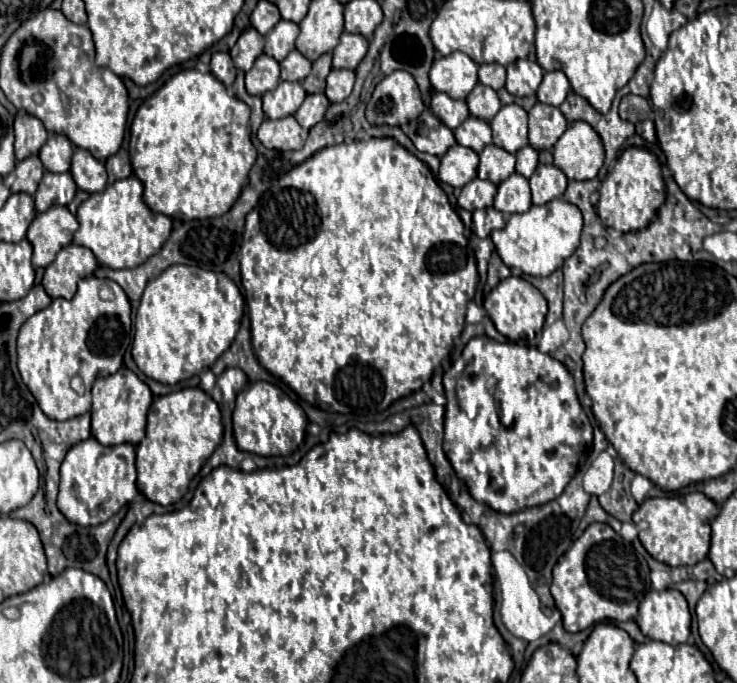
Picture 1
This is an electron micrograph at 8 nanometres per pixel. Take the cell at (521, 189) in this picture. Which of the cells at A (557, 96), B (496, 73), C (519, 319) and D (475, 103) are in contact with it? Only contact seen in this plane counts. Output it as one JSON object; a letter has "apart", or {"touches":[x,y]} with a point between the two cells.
{"A":"apart","B":"apart","C":"apart","D":"apart"}

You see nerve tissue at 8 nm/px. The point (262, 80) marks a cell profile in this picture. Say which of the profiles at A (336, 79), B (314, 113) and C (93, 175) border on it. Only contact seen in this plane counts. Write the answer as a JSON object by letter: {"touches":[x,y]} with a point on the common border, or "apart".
{"A":"apart","B":"apart","C":"apart"}

